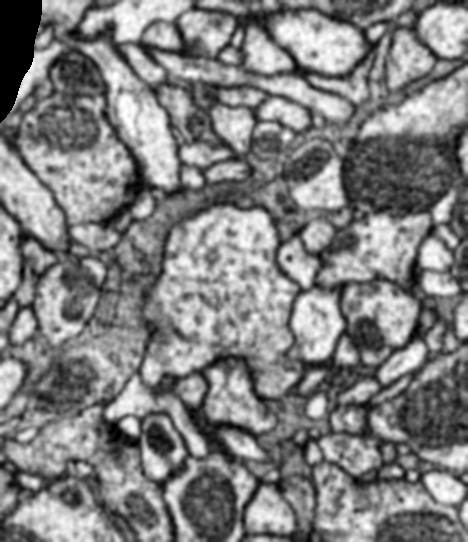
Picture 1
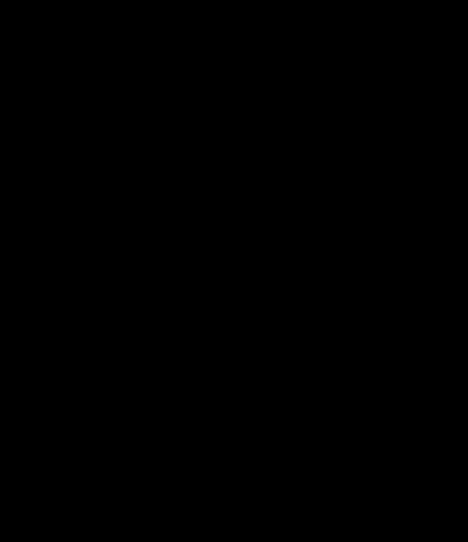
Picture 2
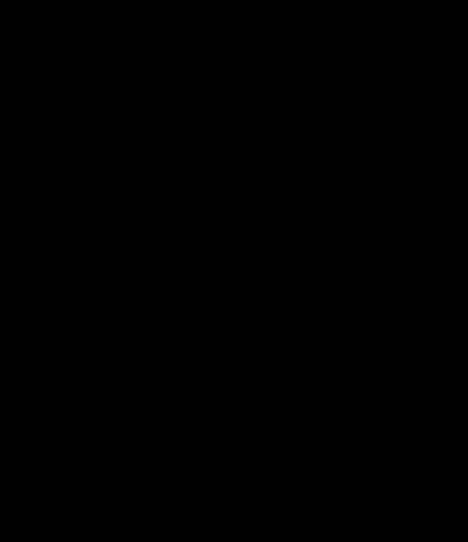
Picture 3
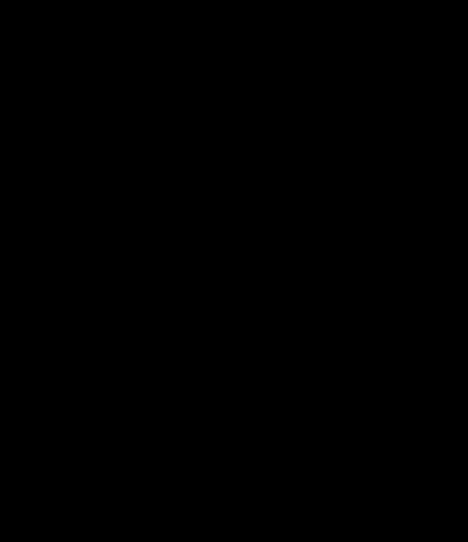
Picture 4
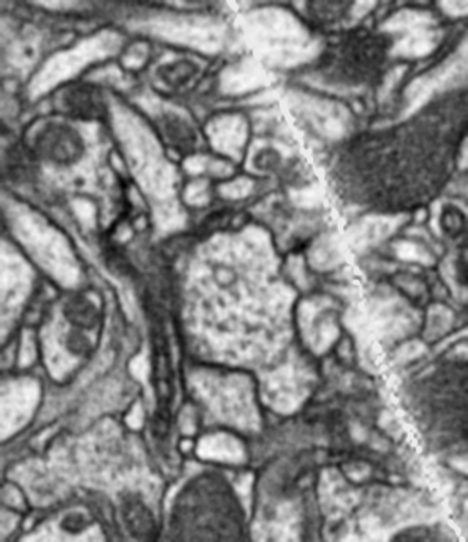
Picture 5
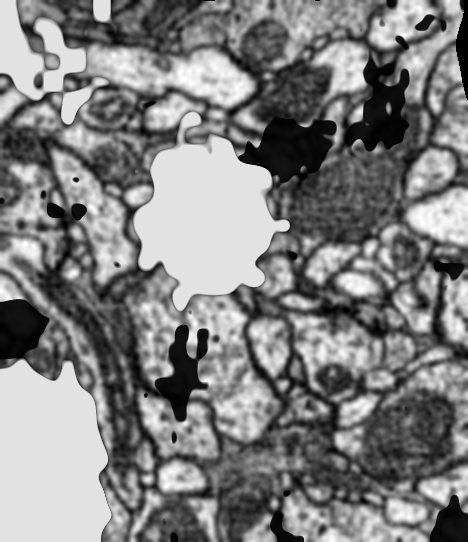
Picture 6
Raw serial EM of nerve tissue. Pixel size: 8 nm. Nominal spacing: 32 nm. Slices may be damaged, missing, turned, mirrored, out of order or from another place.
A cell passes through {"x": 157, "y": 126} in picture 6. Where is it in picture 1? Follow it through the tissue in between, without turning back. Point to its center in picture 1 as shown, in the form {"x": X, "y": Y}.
{"x": 262, "y": 55}

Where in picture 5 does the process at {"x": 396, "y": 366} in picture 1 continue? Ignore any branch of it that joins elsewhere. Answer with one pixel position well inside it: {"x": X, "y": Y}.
{"x": 410, "y": 351}

